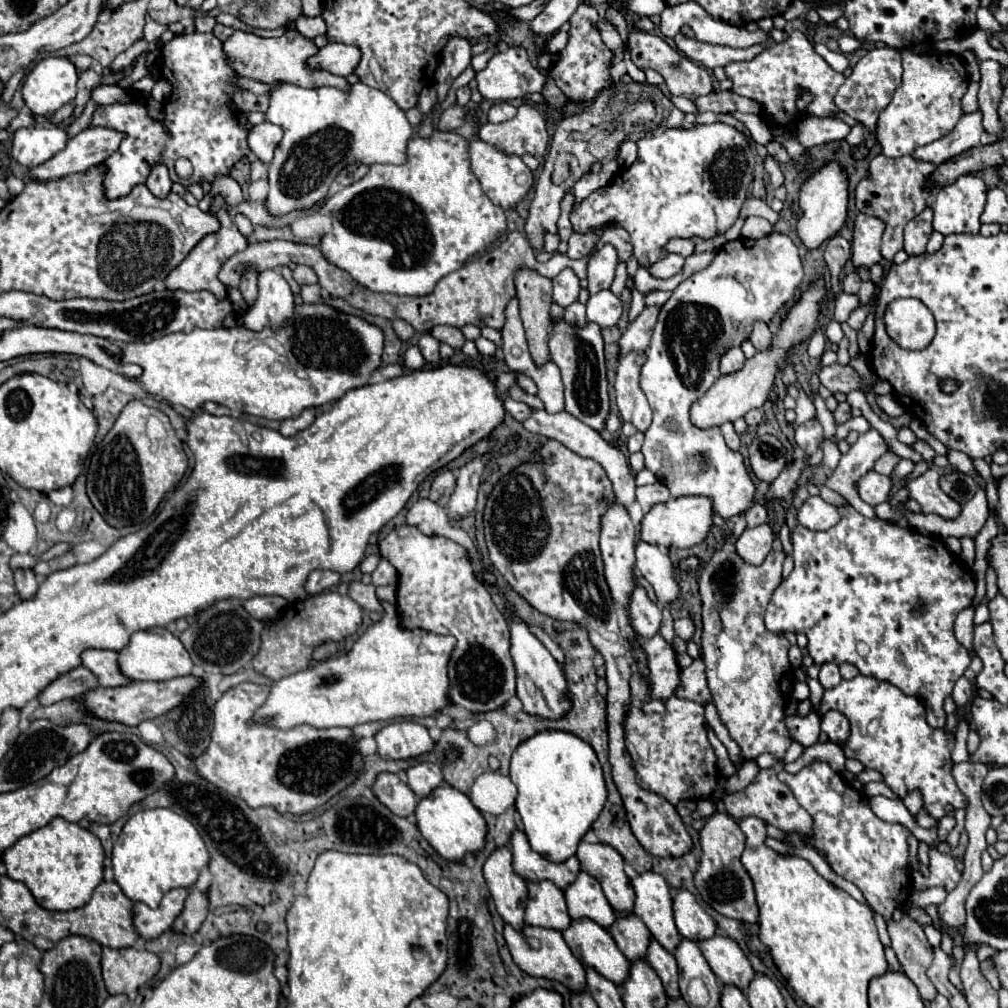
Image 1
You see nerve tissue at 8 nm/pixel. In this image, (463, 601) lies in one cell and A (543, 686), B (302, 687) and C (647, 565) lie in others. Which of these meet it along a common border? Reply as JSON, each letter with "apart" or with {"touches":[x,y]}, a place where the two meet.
{"A":{"touches":[512,659]},"B":{"touches":[434,633]},"C":"apart"}

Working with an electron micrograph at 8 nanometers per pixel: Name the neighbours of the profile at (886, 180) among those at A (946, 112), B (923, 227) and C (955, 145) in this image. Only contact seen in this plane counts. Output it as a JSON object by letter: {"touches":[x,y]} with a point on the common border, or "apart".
{"A":{"touches":[893,157]},"B":{"touches":[908,222]},"C":{"touches":[923,160]}}

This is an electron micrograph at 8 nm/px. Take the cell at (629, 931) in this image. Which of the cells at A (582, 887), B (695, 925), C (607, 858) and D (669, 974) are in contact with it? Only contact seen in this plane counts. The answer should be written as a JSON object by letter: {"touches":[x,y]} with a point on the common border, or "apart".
{"A":{"touches":[612,922]},"B":"apart","C":{"touches":[624,915]},"D":{"touches":[647,949]}}

